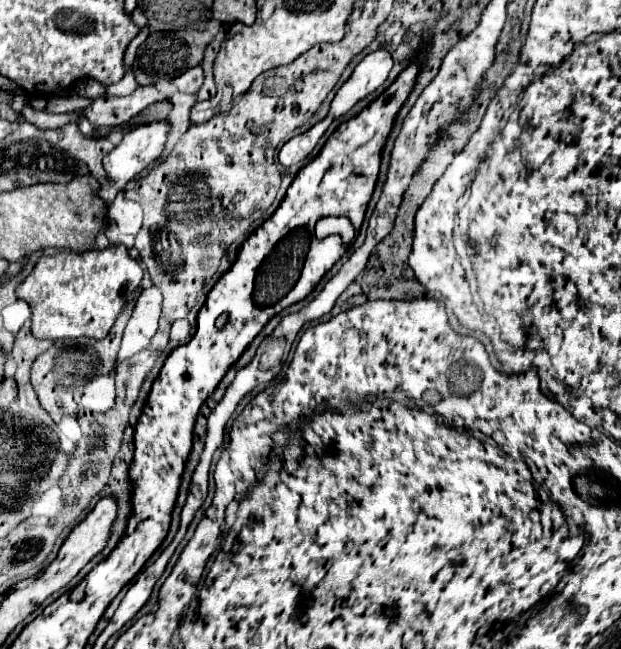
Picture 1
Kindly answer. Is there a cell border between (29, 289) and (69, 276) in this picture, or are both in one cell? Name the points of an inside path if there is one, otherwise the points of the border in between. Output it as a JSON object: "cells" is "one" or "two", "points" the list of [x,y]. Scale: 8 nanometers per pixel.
{"cells":"one","points":[[39,284]]}

